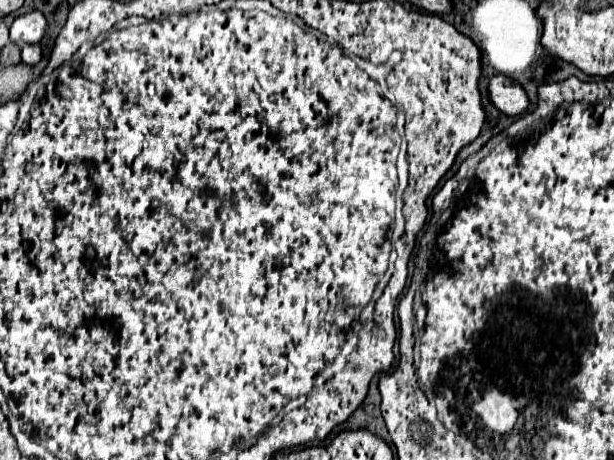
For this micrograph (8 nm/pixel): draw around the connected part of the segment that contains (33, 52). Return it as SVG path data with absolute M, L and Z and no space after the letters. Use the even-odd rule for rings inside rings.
M24 45L22 47L22 61L26 65L36 65L42 57L42 51L40 51L40 45Z

